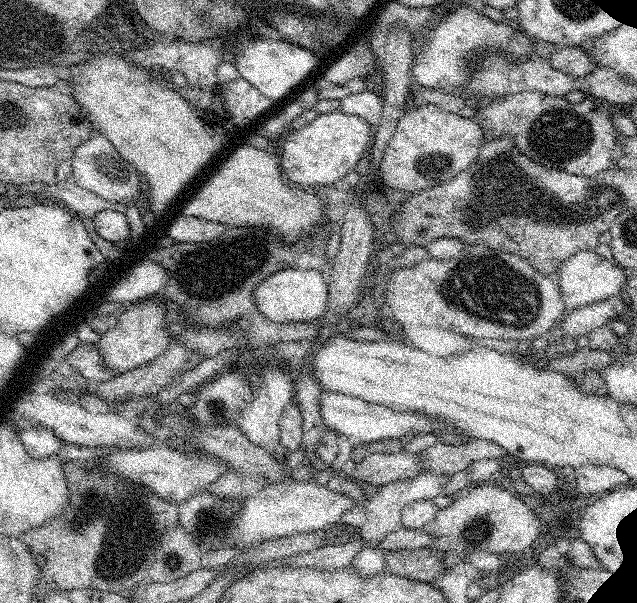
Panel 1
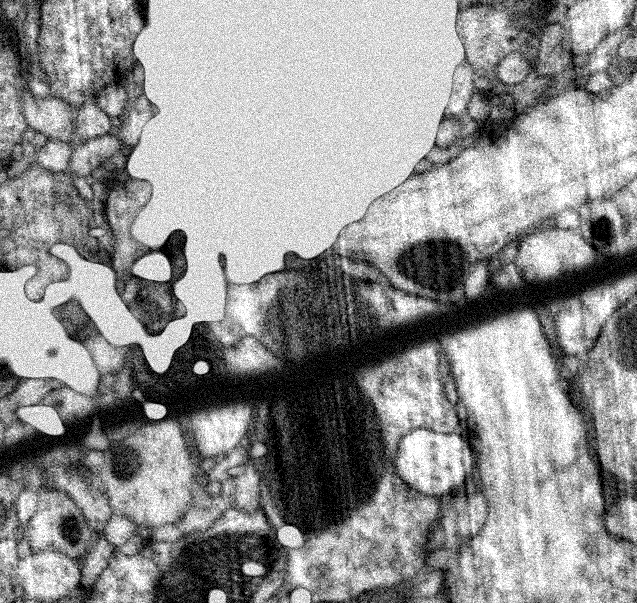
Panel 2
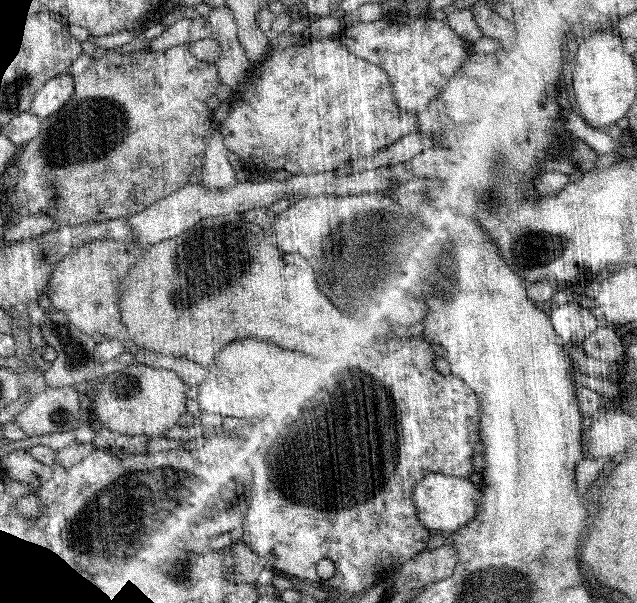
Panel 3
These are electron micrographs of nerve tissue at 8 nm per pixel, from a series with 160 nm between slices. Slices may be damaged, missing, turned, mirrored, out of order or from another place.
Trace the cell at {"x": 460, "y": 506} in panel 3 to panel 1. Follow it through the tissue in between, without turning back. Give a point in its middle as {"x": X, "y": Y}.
{"x": 279, "y": 71}

